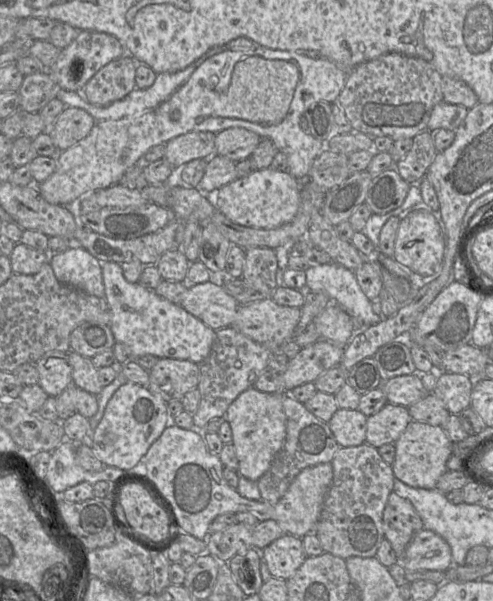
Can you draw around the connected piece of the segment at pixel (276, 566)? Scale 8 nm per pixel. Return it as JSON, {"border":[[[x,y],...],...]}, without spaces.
{"border":[[[285,534],[263,548],[260,551],[260,563],[261,558],[264,558],[272,577],[288,580],[303,564],[307,558],[307,555],[303,547],[302,538],[293,536],[291,534]]]}

